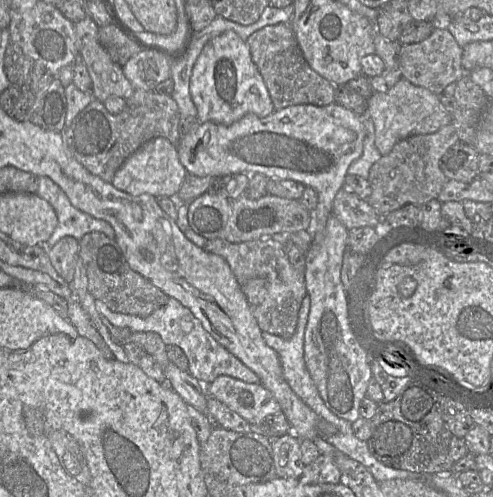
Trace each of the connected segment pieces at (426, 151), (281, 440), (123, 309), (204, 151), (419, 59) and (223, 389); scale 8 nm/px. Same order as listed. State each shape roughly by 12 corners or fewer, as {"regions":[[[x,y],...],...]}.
{"regions":[[[450,123],[397,142],[370,168],[368,203],[386,215],[437,199]],[[287,434],[271,440],[280,478],[300,479],[300,439]],[[85,234],[88,292],[147,317],[170,298],[132,270],[116,240]],[[300,104],[180,138],[197,177],[261,173],[314,188],[325,228],[362,154],[359,116]],[[448,29],[400,46],[402,78],[436,95],[467,73]],[[220,375],[205,387],[246,419],[263,426],[282,412],[261,383]]]}

